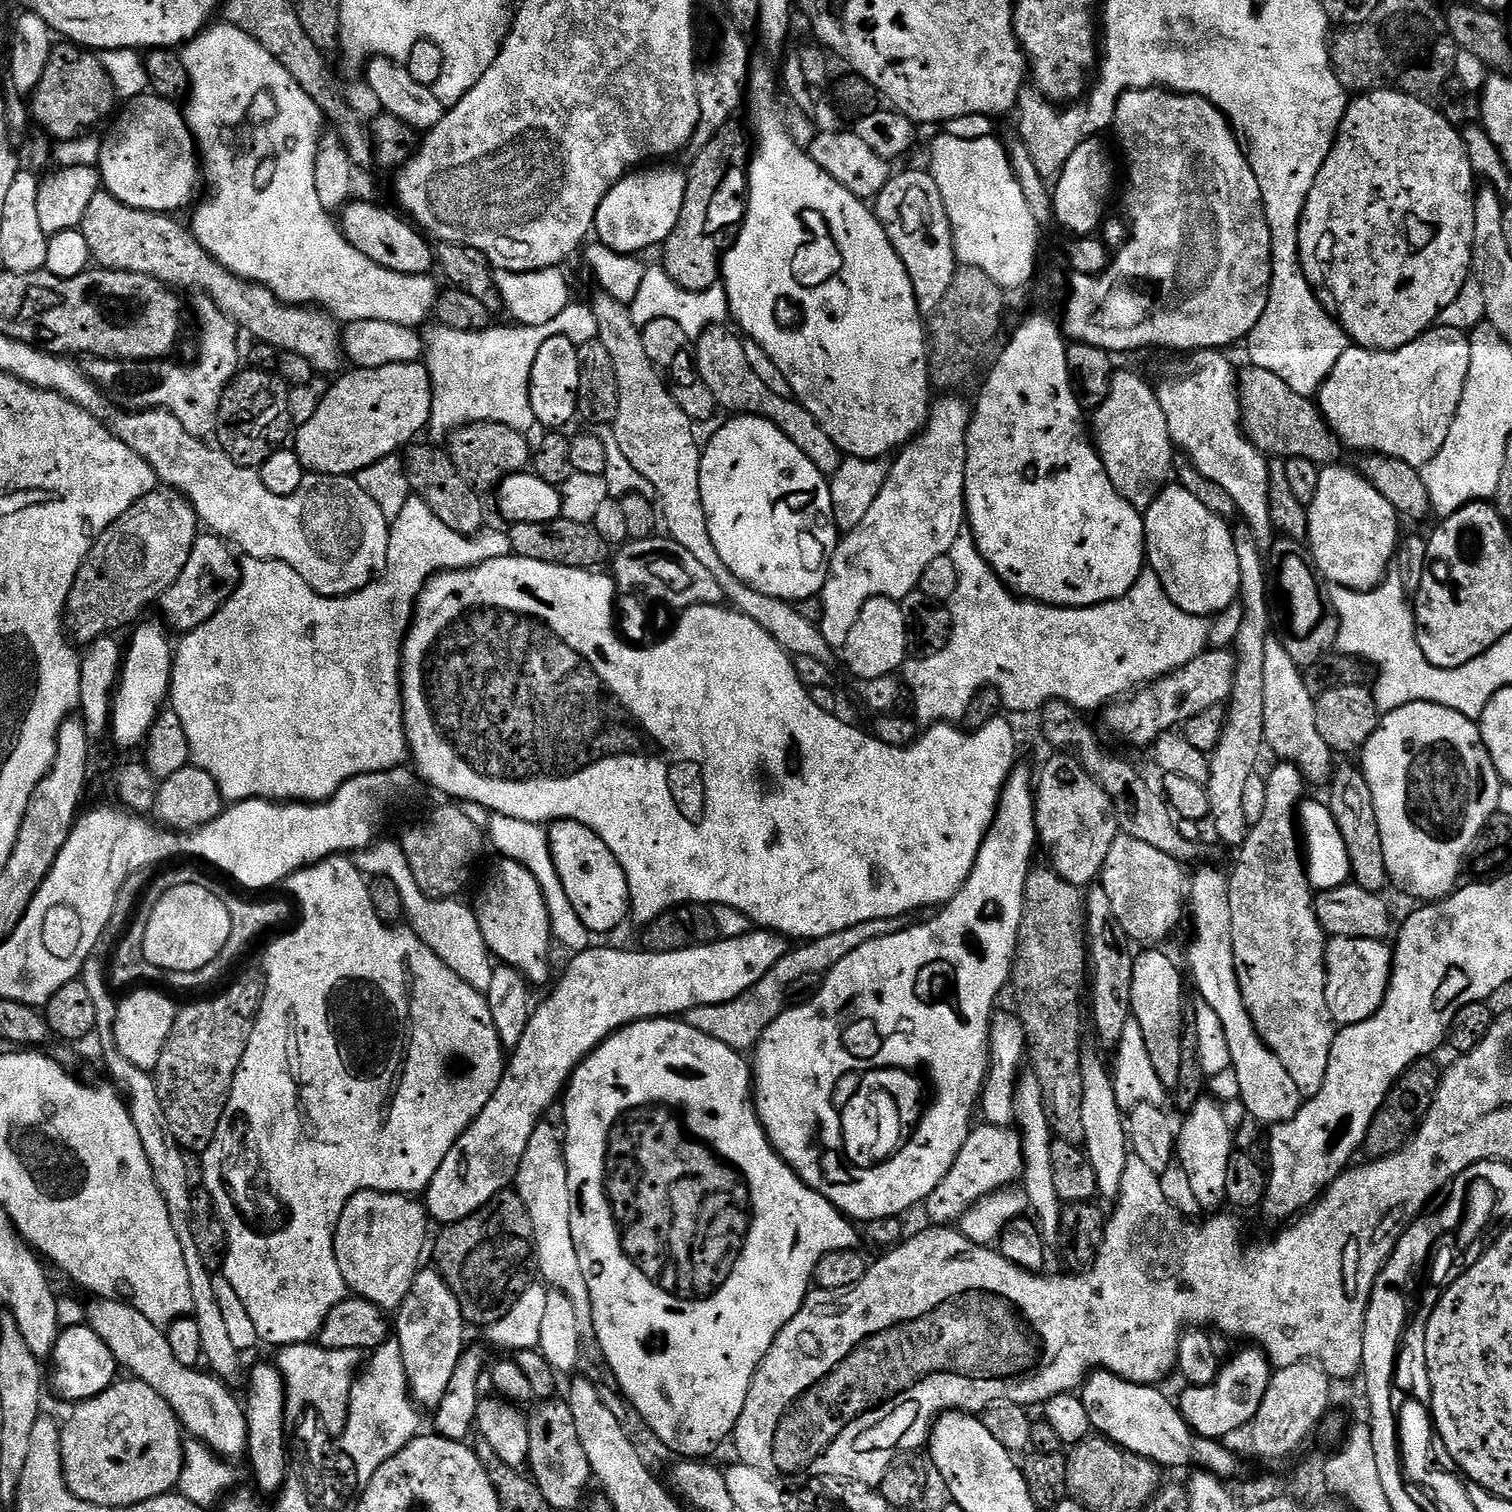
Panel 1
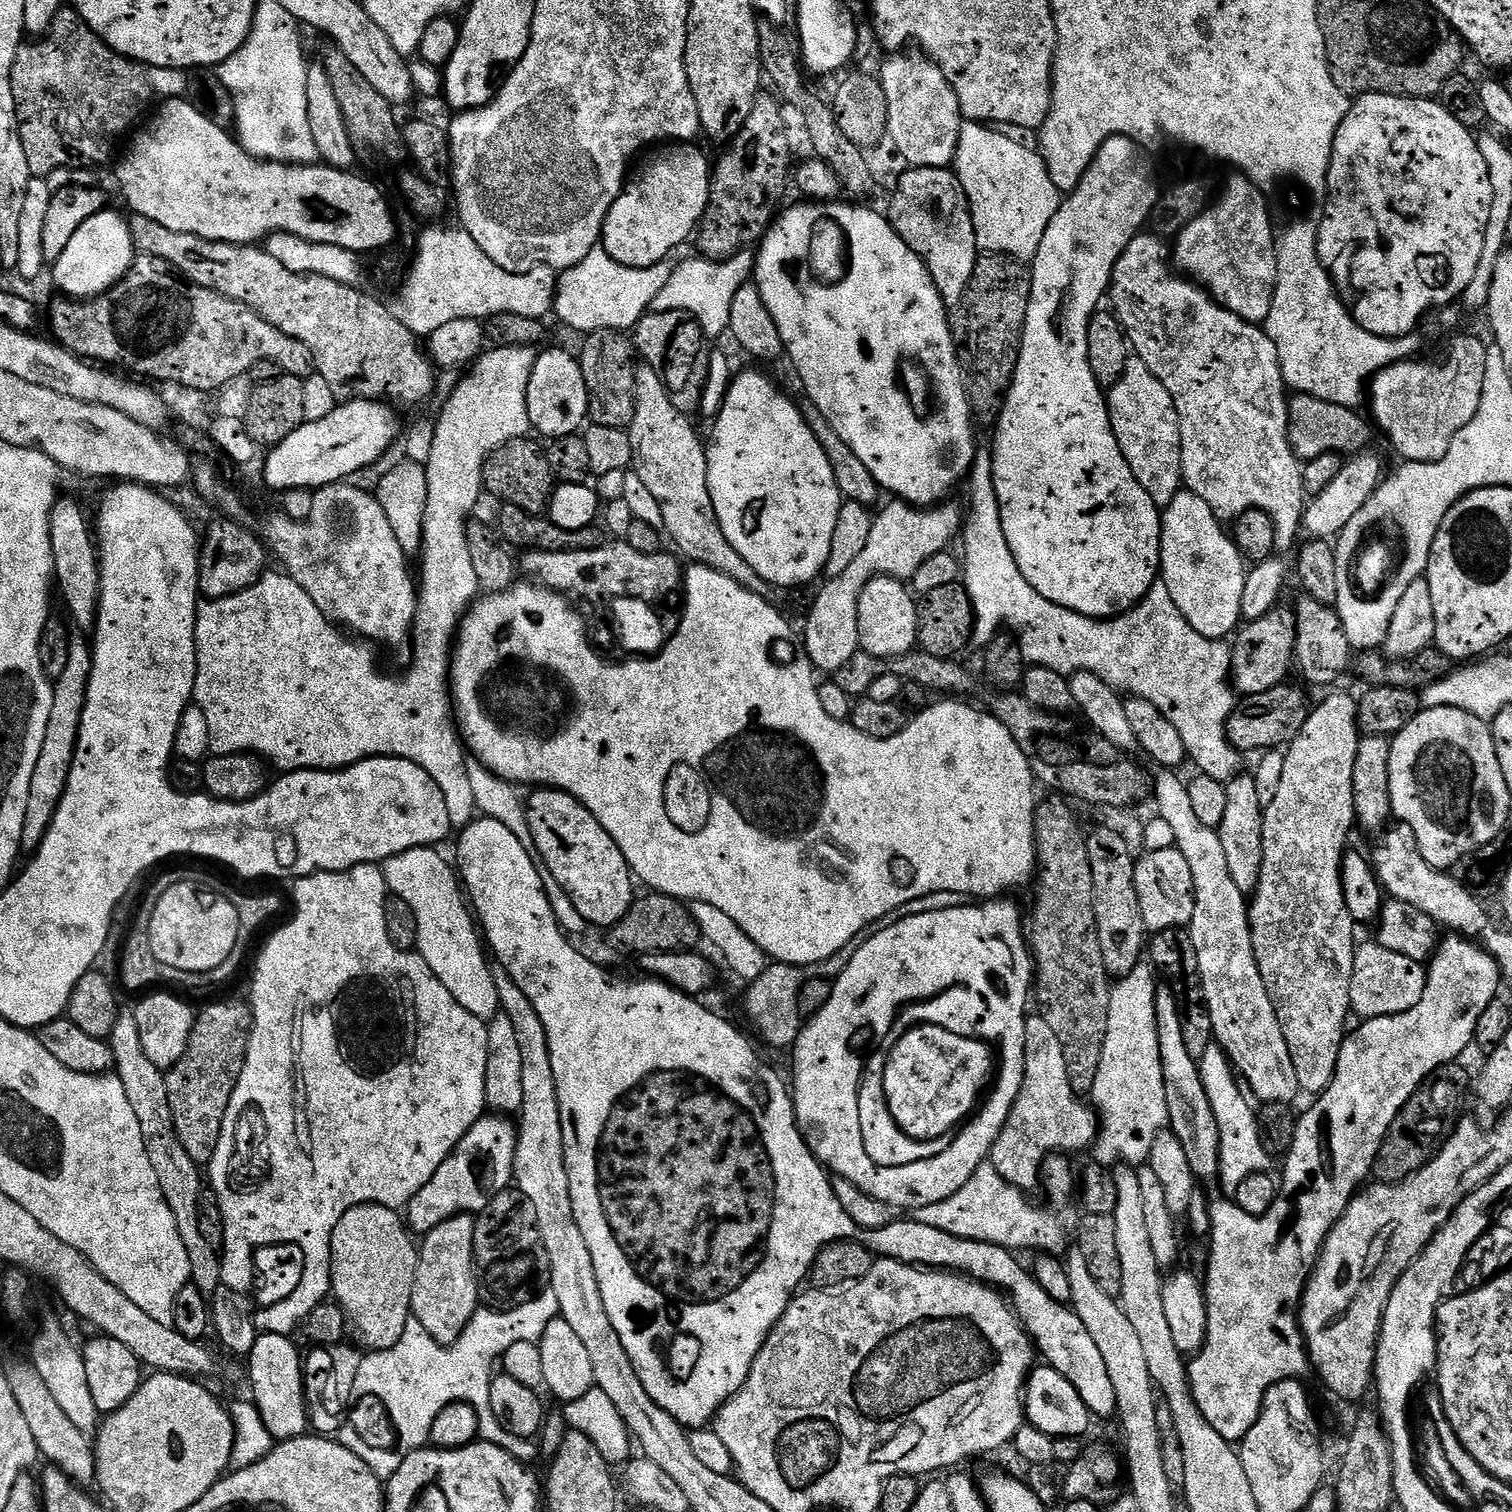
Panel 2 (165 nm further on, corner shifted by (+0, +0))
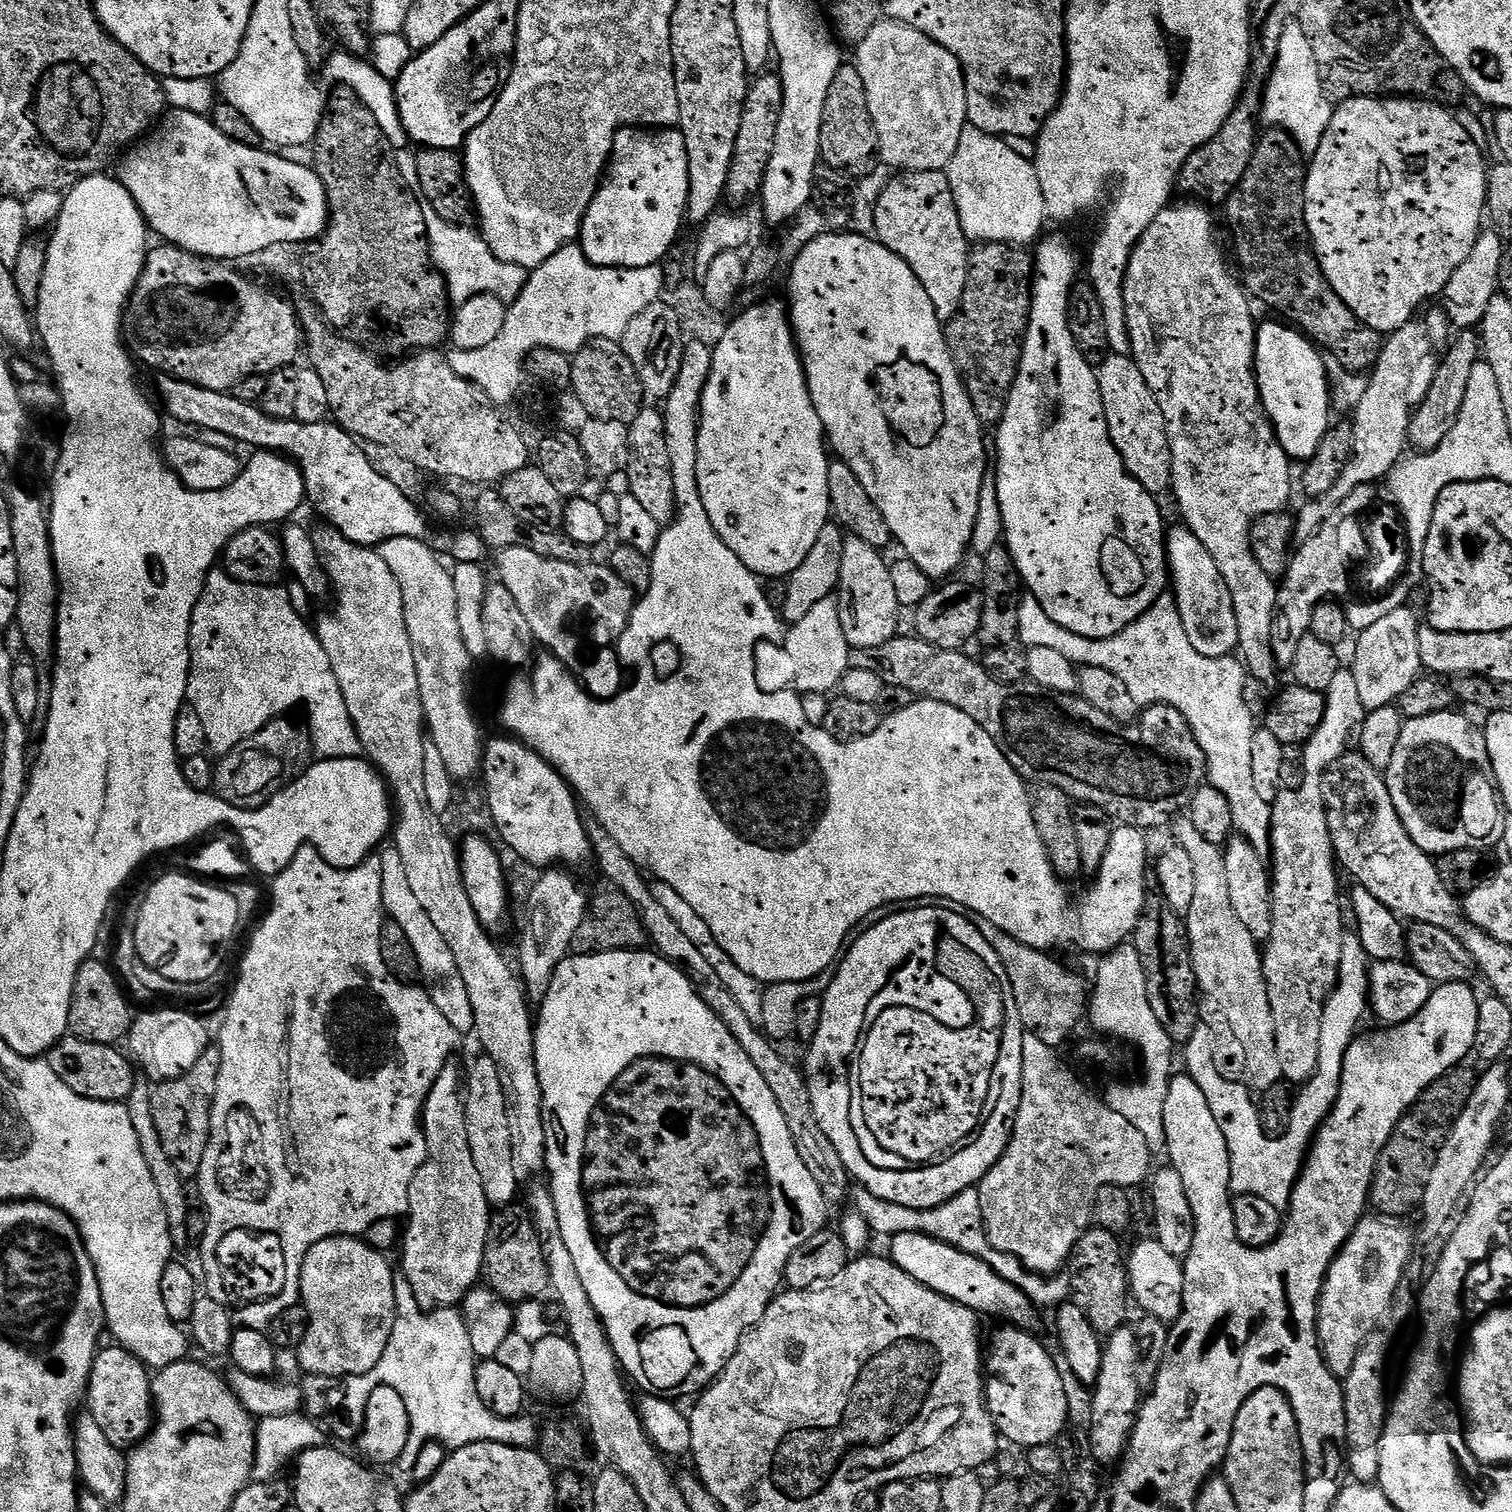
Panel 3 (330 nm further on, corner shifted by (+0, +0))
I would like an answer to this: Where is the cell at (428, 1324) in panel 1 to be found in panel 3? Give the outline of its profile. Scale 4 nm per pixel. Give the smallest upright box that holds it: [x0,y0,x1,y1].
[402,1064,493,1311]

